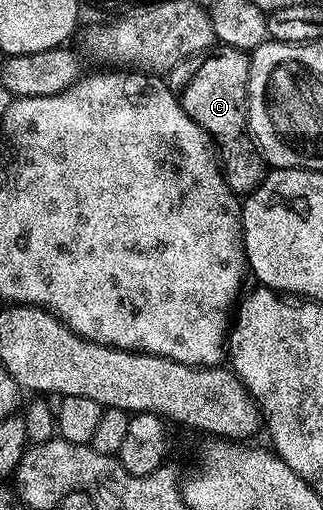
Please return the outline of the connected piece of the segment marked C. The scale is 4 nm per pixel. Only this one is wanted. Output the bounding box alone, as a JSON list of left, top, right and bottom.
[180,44,264,195]

